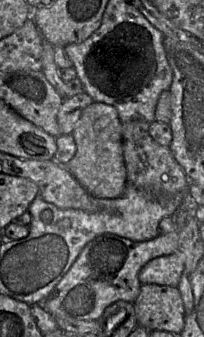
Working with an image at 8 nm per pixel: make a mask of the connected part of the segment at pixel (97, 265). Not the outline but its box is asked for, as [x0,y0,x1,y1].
[42,229,178,320]

